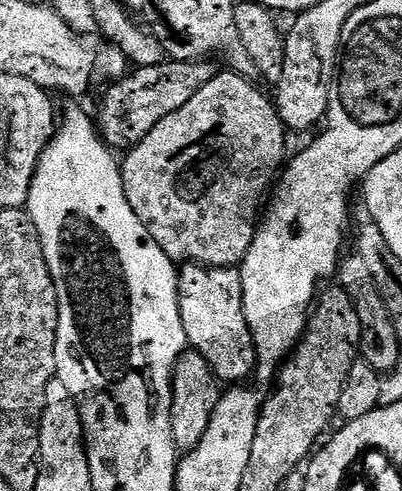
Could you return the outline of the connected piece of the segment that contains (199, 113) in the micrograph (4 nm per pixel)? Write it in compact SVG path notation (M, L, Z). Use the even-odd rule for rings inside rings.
M223 70L212 77L186 105L160 120L146 137L125 152L126 160L124 158L121 160L120 170L128 205L132 205L132 213L136 213L136 217L140 217L140 221L146 226L147 233L154 238L159 249L171 259L181 261L183 264L196 263L207 267L234 267L241 264L242 258L254 240L254 232L260 222L260 212L263 210L264 200L267 198L276 176L283 170L284 164L287 162L286 135L288 136L287 128L282 126L282 118L279 117L278 108L274 106L273 102L269 98L265 99L244 76L233 75L232 72Z

